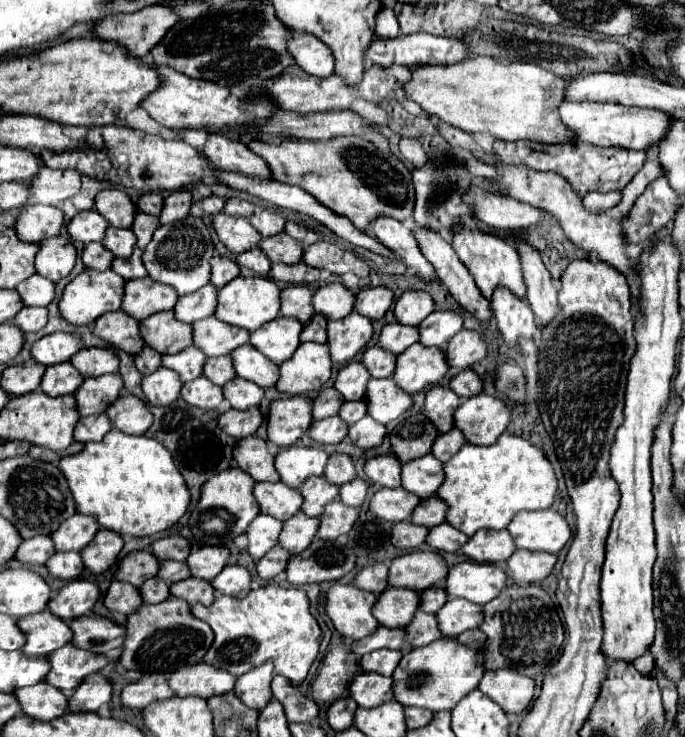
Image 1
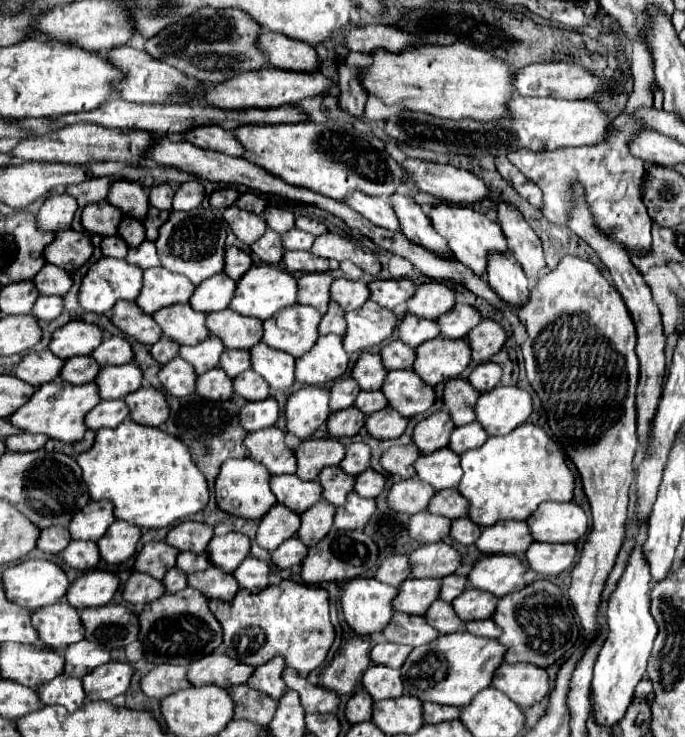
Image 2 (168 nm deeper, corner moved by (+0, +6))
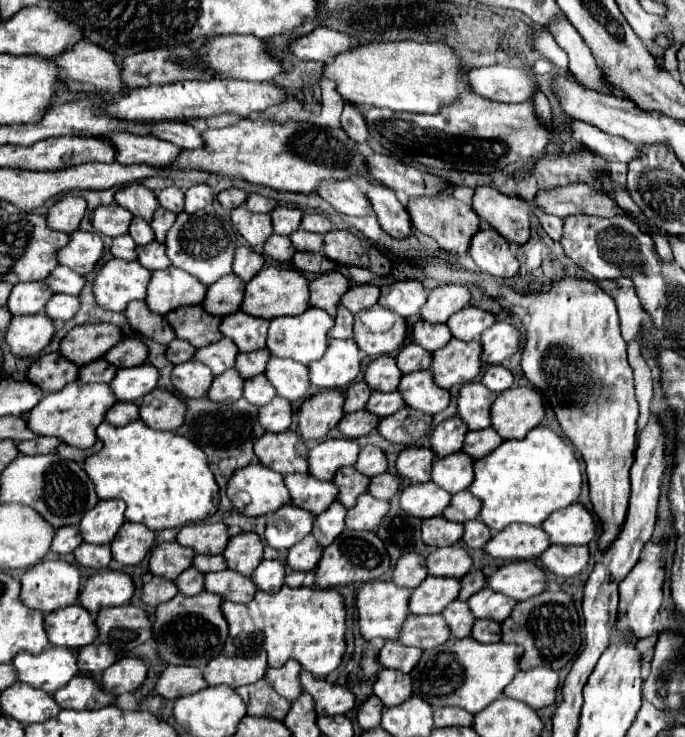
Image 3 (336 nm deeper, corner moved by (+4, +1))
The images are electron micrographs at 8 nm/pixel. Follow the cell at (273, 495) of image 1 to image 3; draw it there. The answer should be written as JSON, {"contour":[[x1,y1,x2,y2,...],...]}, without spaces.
{"contour":[[310,473,286,475,286,487,290,489,294,505,316,515,326,511,330,503,338,497,338,487,334,481,320,481]]}

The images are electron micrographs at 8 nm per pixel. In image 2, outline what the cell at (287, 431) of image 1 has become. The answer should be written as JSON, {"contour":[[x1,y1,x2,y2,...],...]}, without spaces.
{"contour":[[306,386,290,394,284,406,286,430,298,436,300,440,312,436,314,430,322,426,330,416,328,398,330,398,328,388,314,388,314,386]]}

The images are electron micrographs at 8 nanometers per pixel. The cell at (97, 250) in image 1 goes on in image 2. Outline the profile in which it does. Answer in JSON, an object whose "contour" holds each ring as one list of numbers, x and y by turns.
{"contour":[[106,236,100,242,100,252,106,258,124,258,128,248,126,248,126,242,120,240,120,236]]}

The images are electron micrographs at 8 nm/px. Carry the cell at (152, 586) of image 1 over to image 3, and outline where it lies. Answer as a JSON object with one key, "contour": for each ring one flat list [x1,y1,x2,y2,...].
{"contour":[[190,567,176,579,176,585,184,595,198,595,204,591,204,573]]}

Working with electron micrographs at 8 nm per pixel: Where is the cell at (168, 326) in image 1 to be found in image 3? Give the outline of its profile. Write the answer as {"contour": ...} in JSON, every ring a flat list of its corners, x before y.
{"contour":[[186,305,184,307,184,321,174,323,174,331,178,339,186,339,196,349,212,345,222,339,218,331,222,317,208,313,202,305]]}

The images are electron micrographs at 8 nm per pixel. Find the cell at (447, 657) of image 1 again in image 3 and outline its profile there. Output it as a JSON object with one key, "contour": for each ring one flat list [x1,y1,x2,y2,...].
{"contour":[[452,637,444,645,424,651,418,665,412,669,412,689,414,695,428,701,432,707,462,707,470,713,478,713,494,703,512,683,514,675,520,671,522,647,508,643,478,643,474,637]]}

